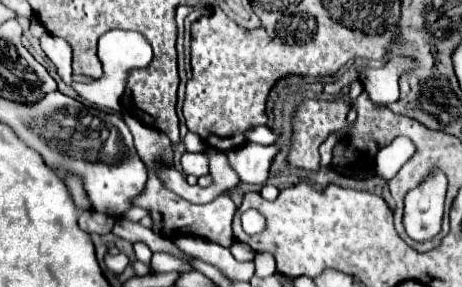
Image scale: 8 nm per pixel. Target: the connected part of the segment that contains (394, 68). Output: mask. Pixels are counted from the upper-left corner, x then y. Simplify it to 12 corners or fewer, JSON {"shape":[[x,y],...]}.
{"shape":[[392,56],[380,70],[358,70],[376,106],[398,100],[398,78],[414,60]]}

